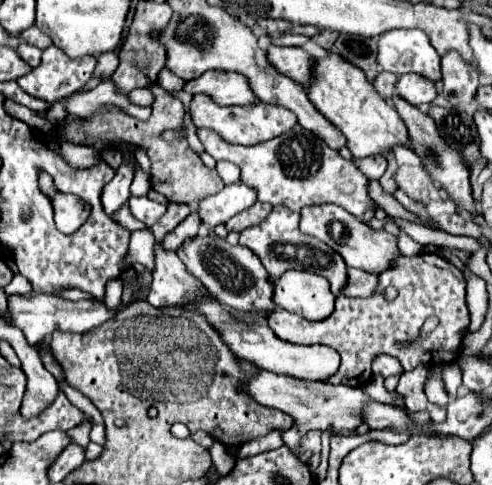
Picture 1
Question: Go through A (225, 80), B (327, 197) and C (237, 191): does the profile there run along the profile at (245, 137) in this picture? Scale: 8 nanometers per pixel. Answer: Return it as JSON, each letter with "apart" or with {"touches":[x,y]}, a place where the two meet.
{"A":{"touches":[221,104]},"B":{"touches":[241,144]},"C":"apart"}

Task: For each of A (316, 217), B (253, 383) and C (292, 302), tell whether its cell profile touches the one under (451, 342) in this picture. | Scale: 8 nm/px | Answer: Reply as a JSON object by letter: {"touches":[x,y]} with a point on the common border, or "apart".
{"A":{"touches":[391,267]},"B":{"touches":[341,384]},"C":{"touches":[305,317]}}

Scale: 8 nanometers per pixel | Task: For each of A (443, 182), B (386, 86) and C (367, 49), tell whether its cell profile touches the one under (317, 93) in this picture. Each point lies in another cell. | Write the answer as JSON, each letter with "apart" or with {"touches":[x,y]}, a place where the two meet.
{"A":{"touches":[404,124]},"B":{"touches":[377,92]},"C":{"touches":[353,65]}}

